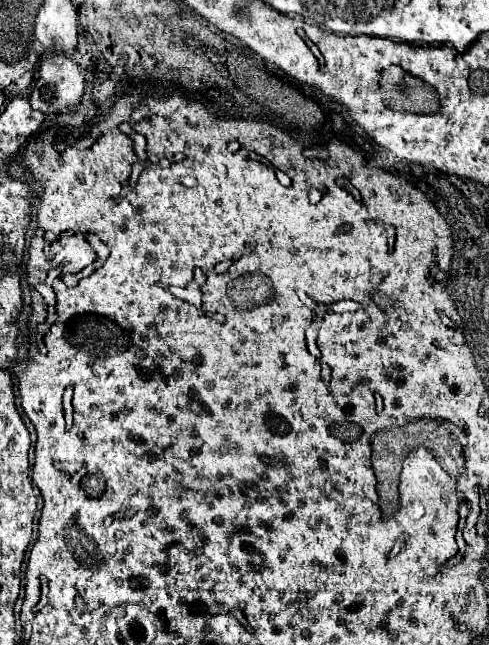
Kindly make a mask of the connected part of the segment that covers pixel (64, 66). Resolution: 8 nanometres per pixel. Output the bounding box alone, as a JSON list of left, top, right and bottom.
[30,55,84,113]

